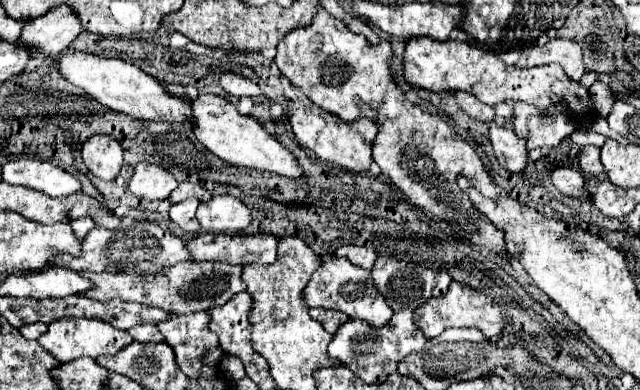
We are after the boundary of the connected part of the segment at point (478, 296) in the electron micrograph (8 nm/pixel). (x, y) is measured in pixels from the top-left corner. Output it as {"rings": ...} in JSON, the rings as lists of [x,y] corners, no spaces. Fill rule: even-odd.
{"rings":[[[457,281],[451,283],[451,287],[449,287],[449,291],[447,291],[445,297],[441,297],[441,299],[429,299],[427,303],[423,303],[423,307],[419,307],[415,311],[413,317],[415,317],[415,325],[423,331],[423,335],[427,339],[439,335],[447,327],[475,327],[475,329],[479,329],[489,339],[489,337],[499,335],[501,329],[503,329],[503,323],[505,323],[501,307],[495,305],[491,301],[491,297],[487,297],[481,291],[475,291],[469,285],[457,283]]]}

